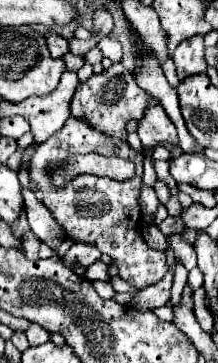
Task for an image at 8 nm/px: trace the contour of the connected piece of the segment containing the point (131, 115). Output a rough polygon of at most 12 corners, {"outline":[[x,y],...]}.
{"outline":[[122,64],[78,84],[70,116],[108,138],[146,112],[148,94]]}

